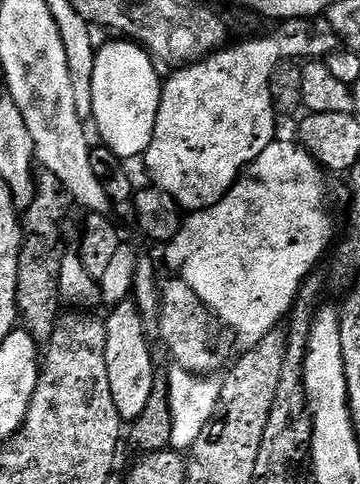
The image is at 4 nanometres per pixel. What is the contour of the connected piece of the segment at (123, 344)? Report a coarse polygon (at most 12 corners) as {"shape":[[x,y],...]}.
{"shape":[[133,299],[105,317],[108,390],[124,422],[140,418],[156,357]]}

